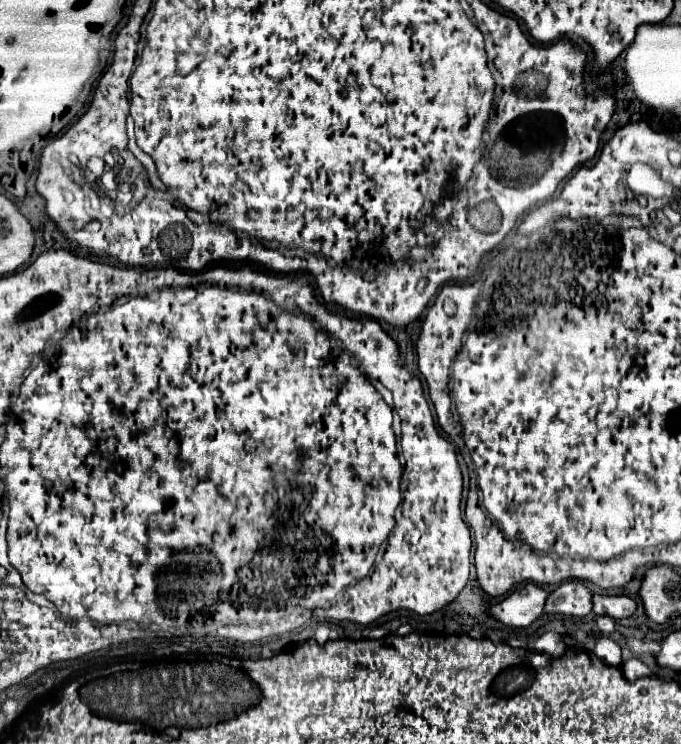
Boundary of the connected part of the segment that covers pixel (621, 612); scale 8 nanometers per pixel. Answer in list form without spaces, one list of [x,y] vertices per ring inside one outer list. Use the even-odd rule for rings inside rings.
[[[593,595],[593,613],[607,615],[611,619],[631,617],[637,609],[637,601],[627,595]]]

